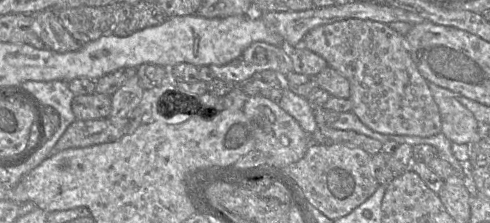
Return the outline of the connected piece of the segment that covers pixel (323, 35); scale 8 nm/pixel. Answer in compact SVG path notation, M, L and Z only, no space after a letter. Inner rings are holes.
M346 19L320 25L309 31L302 41L307 49L323 57L328 67L348 79L352 112L371 130L388 135L431 137L442 131L439 108L427 80L420 74L408 51L405 36L388 24L372 20Z

